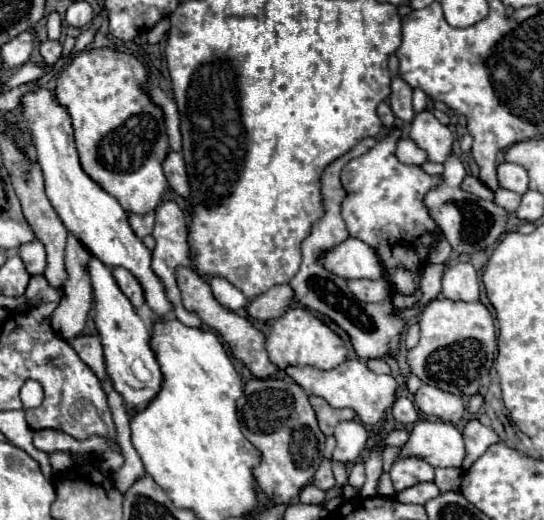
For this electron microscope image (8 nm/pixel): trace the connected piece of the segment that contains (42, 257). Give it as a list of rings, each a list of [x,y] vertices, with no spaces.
[[[31,241],[25,245],[19,245],[19,257],[23,259],[23,263],[31,275],[39,275],[45,271],[47,255],[45,255],[45,247],[41,241]]]

